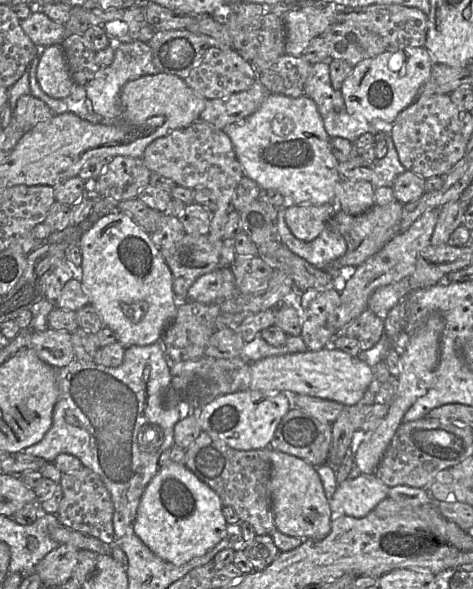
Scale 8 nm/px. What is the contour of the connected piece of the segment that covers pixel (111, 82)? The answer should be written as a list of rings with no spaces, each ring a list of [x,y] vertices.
[[[136,40],[122,43],[116,50],[113,62],[107,67],[101,67],[93,80],[86,85],[74,85],[71,94],[62,99],[48,96],[40,87],[37,80],[37,66],[45,47],[38,47],[39,51],[29,67],[29,80],[31,94],[45,102],[55,115],[74,113],[83,120],[91,123],[109,125],[116,122],[121,115],[120,94],[123,86],[131,80],[145,75],[160,73],[154,65],[152,51],[148,43]]]

